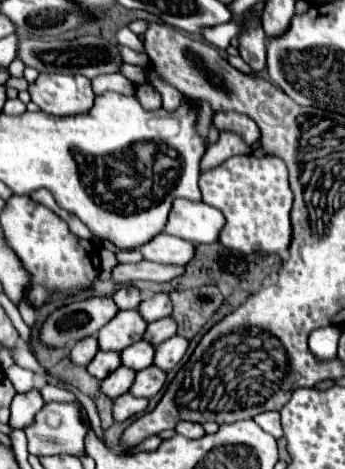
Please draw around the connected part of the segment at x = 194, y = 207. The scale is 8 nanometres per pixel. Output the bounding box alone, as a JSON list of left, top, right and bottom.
[163,198,225,244]

